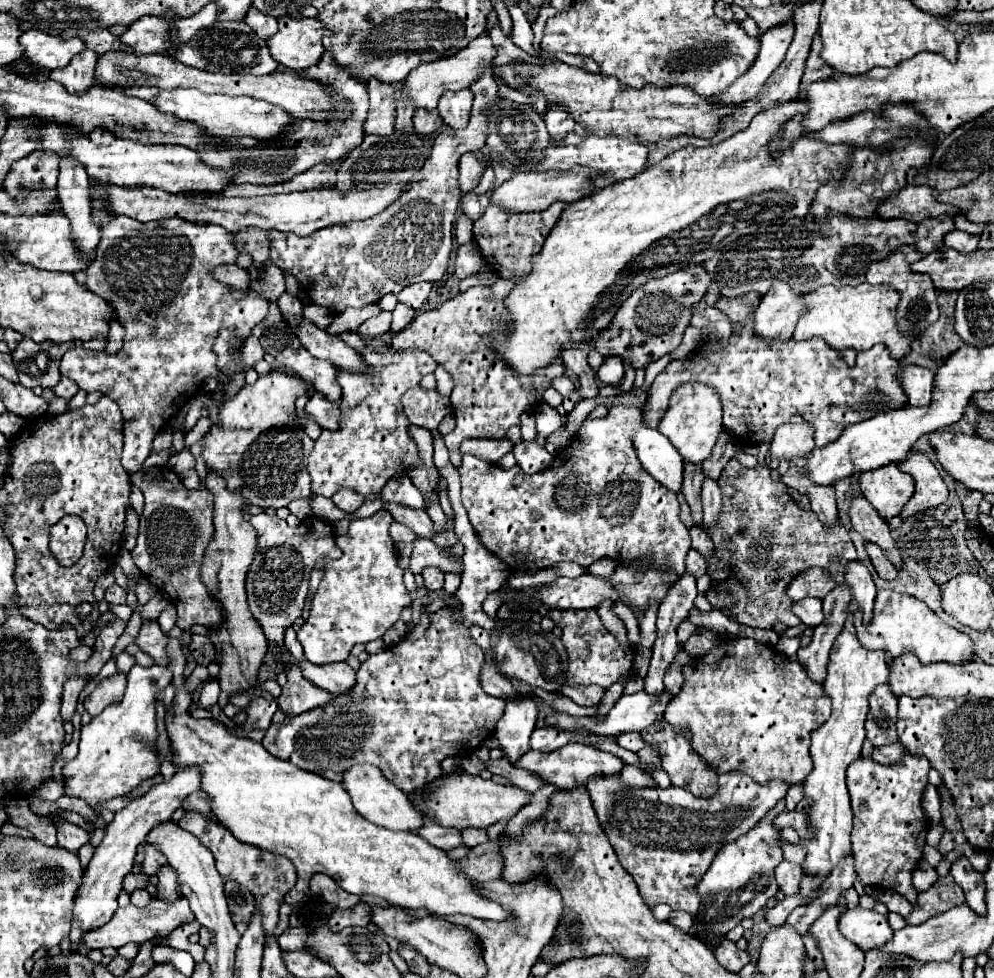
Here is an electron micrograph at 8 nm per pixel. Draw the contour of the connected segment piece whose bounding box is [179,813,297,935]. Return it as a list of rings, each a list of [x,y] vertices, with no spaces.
[[[185,813],[183,819],[179,821],[179,827],[193,833],[213,853],[217,871],[223,877],[235,879],[237,883],[247,887],[251,893],[255,893],[257,909],[261,909],[261,917],[265,917],[265,933],[271,935],[279,921],[279,907],[283,903],[283,897],[297,881],[293,863],[283,855],[275,855],[275,853],[269,853],[269,851],[263,851],[253,845],[237,841],[225,827],[213,825],[213,821],[205,821],[205,817],[201,817],[201,813]]]

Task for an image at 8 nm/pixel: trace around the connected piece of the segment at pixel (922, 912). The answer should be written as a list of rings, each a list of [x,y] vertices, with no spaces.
[[[941,877],[935,887],[919,893],[919,903],[913,913],[907,917],[907,923],[919,925],[937,913],[945,913],[945,909],[953,909],[953,905],[965,903],[965,895],[959,885],[955,885],[953,877]]]

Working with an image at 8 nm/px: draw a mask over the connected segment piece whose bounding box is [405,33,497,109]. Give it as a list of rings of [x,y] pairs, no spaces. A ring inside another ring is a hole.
[[[481,33],[467,49],[461,49],[453,57],[431,61],[431,63],[421,63],[417,69],[409,73],[405,79],[405,93],[409,95],[411,103],[415,107],[423,109],[435,109],[439,97],[445,91],[461,91],[465,87],[471,87],[473,81],[477,81],[477,73],[481,73],[481,65],[493,65],[493,59],[497,57],[497,51],[493,47],[493,41],[487,33]]]

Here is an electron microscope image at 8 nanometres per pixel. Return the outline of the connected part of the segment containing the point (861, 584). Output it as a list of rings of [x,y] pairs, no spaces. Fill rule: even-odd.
[[[853,561],[845,565],[845,583],[853,589],[853,601],[851,607],[861,607],[863,619],[869,621],[873,617],[873,601],[875,601],[875,583],[871,579],[871,573],[861,561]]]

